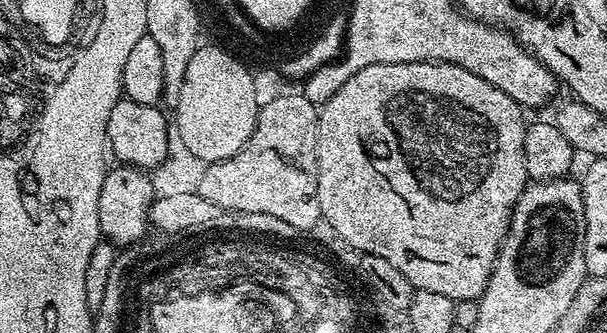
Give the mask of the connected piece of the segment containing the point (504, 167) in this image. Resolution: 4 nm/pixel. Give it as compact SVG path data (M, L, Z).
M421 60L411 64L373 64L364 66L332 98L321 105L318 114L318 197L322 220L334 227L334 232L350 249L356 247L361 254L384 258L392 262L404 278L416 290L444 294L452 301L478 300L490 281L494 263L502 240L510 228L510 216L514 213L516 202L528 183L524 166L524 134L527 121L522 120L524 109L504 90L496 90L492 82L484 82L472 70L464 70L458 64L444 64L440 60Z

